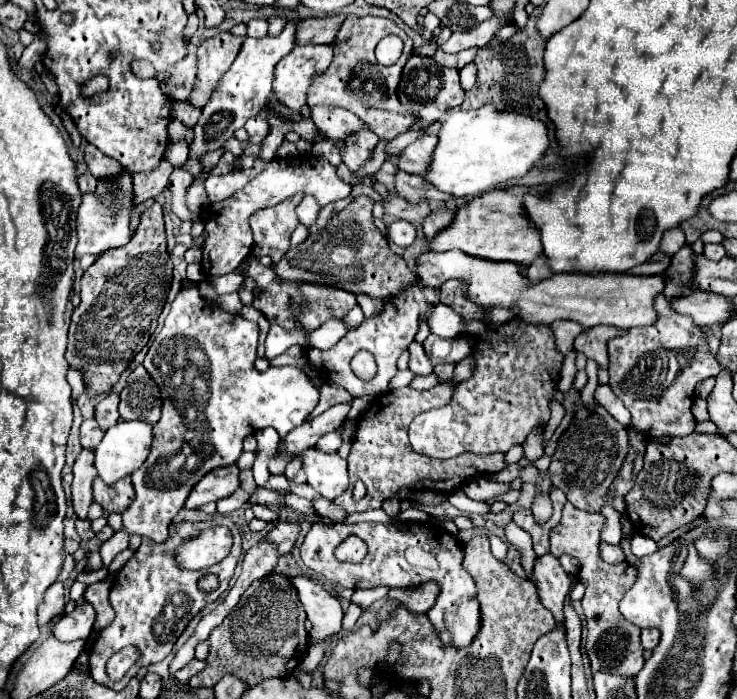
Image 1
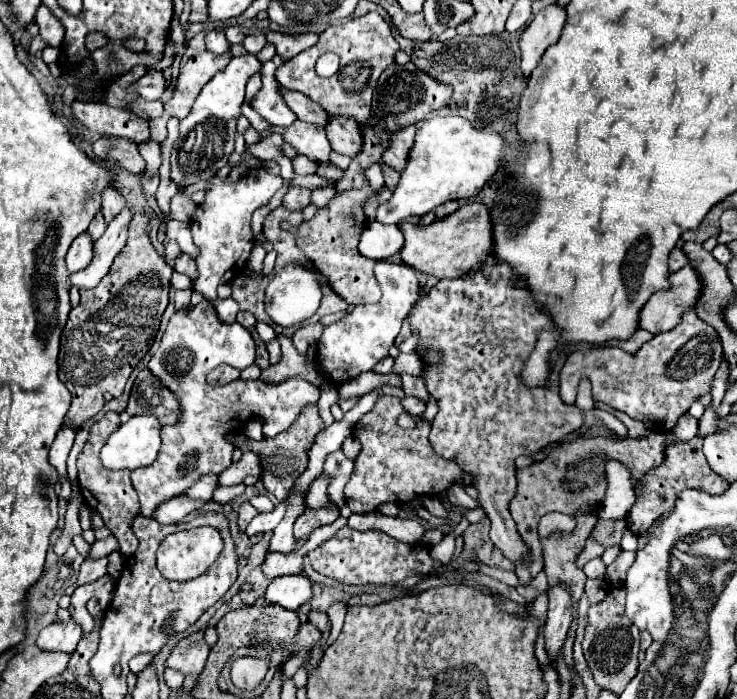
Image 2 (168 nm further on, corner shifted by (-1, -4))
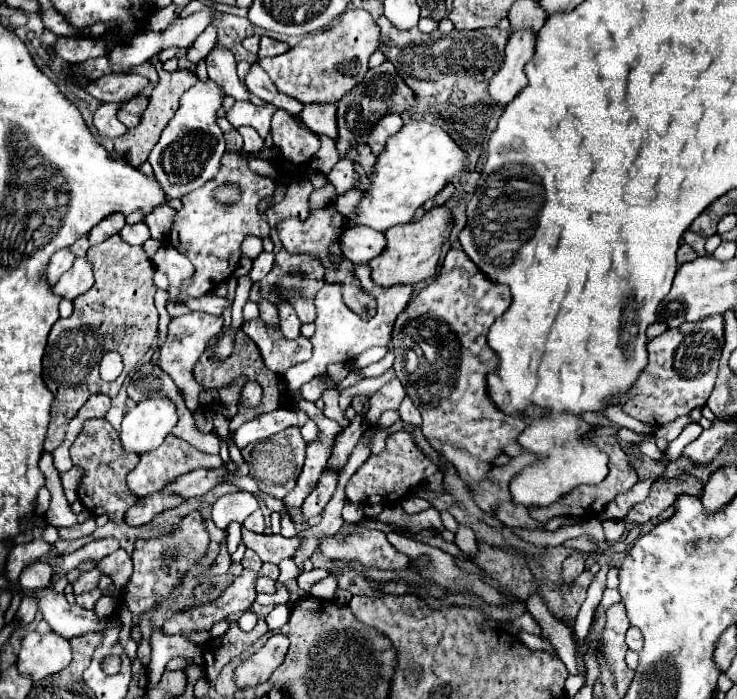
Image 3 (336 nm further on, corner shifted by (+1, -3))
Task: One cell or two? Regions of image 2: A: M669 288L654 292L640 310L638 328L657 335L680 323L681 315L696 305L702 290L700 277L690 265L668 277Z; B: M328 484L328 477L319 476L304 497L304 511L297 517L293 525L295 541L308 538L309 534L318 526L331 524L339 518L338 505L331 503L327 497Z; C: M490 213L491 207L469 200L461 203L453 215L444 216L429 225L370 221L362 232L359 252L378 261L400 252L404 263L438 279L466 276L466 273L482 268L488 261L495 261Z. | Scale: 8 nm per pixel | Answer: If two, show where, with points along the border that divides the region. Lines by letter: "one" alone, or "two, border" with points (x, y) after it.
A: one
B: two, border (330, 501), (324, 507), (306, 509), (304, 511)
C: two, border (398, 224), (398, 228), (404, 238), (401, 251)

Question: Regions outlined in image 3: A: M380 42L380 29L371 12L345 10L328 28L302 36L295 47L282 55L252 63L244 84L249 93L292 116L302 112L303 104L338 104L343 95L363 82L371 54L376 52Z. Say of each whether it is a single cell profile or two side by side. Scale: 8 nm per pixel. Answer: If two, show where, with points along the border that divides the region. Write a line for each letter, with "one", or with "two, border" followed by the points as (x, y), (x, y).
A: two, border (258, 61), (261, 68), (279, 91), (303, 103)

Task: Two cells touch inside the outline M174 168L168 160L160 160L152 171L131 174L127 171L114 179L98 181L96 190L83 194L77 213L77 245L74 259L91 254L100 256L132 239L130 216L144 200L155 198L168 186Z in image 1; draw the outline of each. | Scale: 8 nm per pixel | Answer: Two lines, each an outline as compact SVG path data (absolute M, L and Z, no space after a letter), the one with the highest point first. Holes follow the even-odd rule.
M160 160L152 171L132 175L132 205L138 207L144 200L155 198L168 186L174 168L168 160Z
M127 171L112 180L98 181L94 192L83 194L77 213L75 260L80 260L82 256L87 254L100 256L113 248L128 244L133 235L129 227L130 216L135 211L131 195L132 175Z

